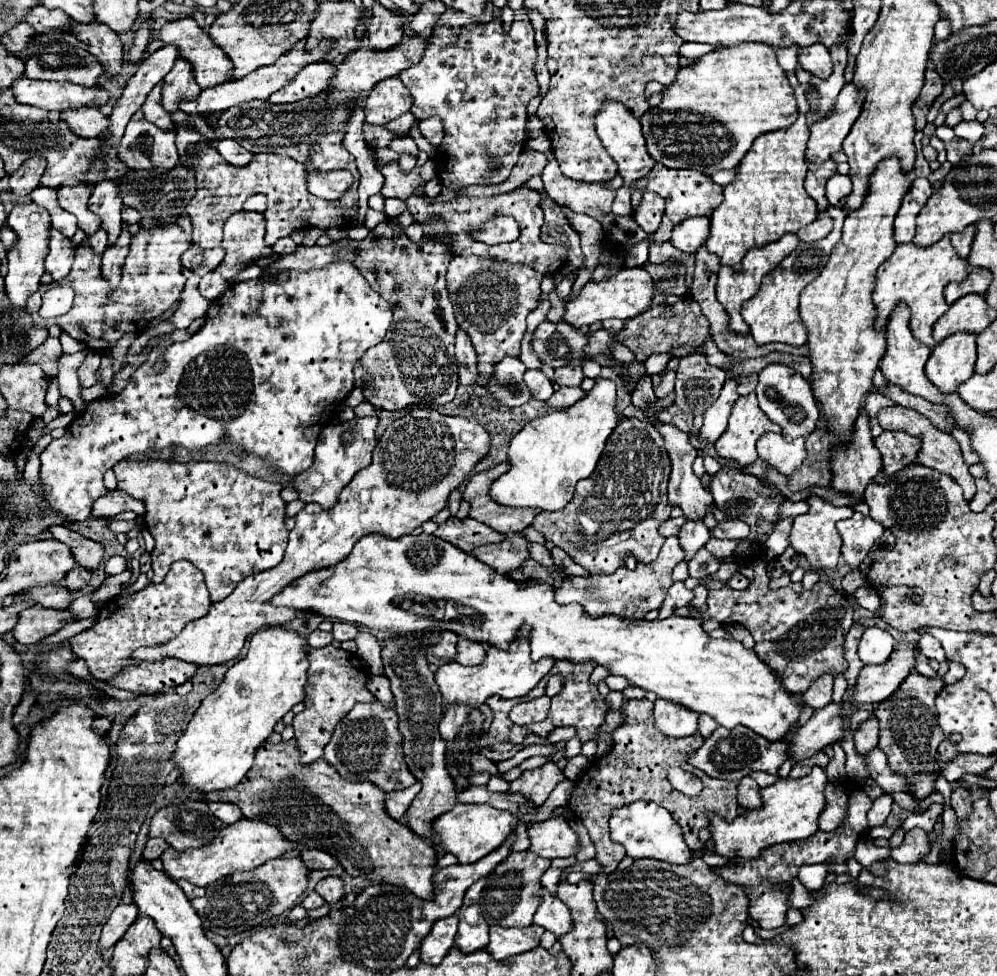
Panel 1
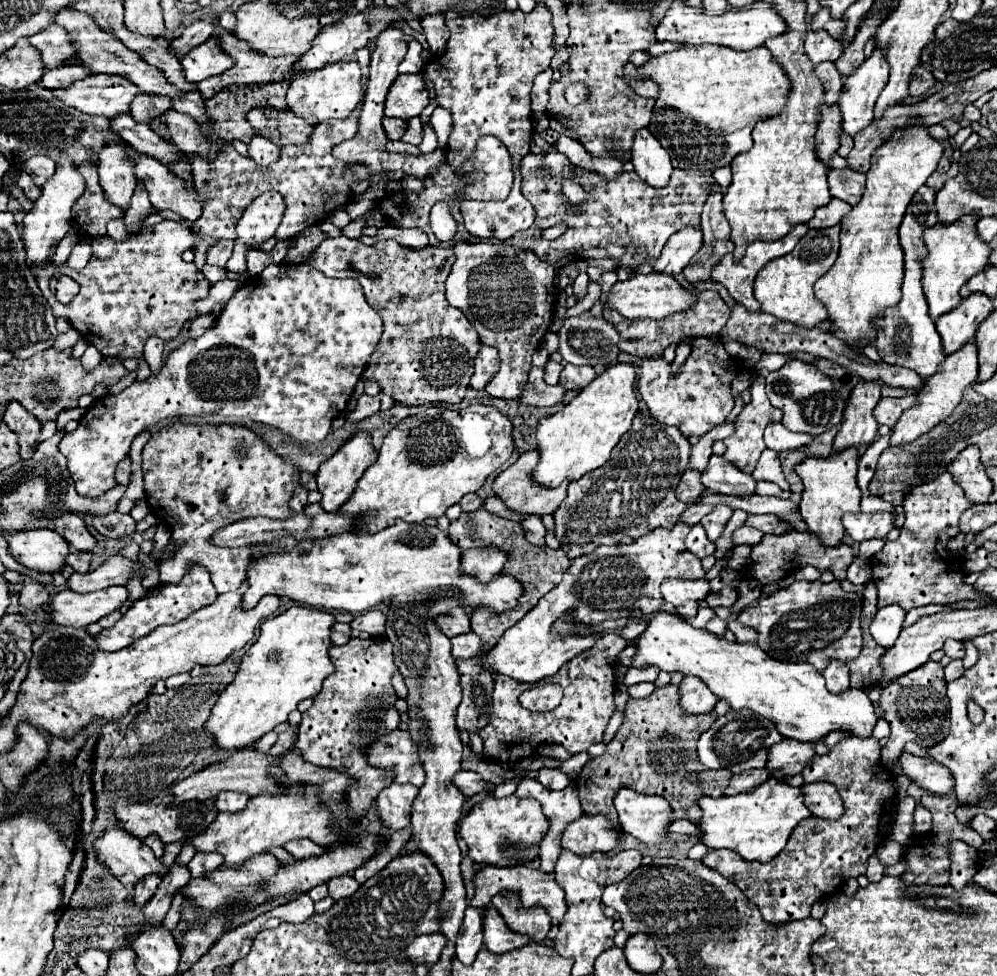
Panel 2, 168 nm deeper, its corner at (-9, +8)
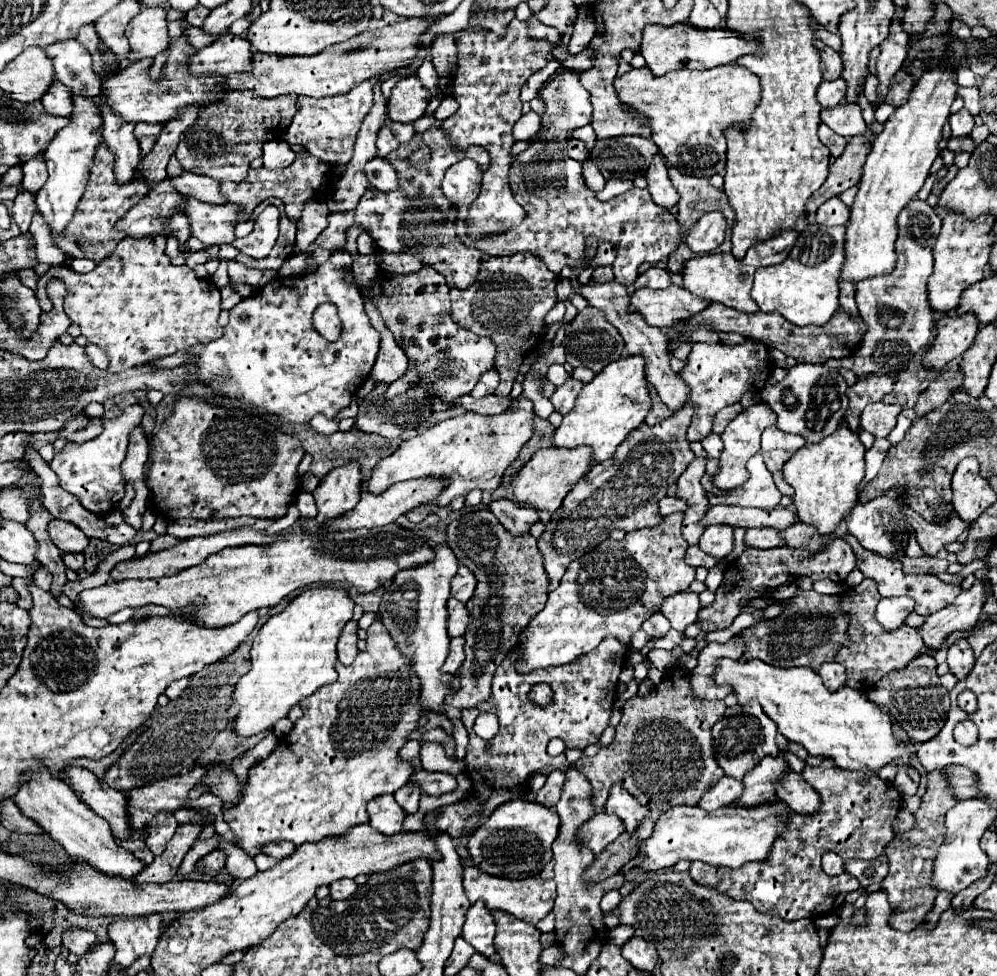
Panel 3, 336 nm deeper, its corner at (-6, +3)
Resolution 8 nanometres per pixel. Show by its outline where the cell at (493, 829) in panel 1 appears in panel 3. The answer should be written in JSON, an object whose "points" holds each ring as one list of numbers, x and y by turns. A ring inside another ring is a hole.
{"points":[[506,801,498,805,476,831,472,831,468,841,472,863,488,875,500,875,508,879,524,879,528,875,538,875,552,859,550,847,558,835,558,825,558,815,536,801]]}

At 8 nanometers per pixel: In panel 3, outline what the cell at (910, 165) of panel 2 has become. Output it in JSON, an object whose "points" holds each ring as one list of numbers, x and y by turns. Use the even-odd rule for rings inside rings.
{"points":[[946,69,926,71,914,85,908,101,884,123,884,131,874,139,872,151,864,163,860,189,846,223,846,259,838,281,864,281,876,275,888,275,896,267,894,241,898,235,898,213,922,189,930,165,940,155,938,143,942,127,948,121,950,105,956,99,954,75]]}

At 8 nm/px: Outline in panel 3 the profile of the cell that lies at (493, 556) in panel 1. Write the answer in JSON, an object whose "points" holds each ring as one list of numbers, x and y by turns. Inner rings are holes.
{"points":[[466,565,458,567,458,573,452,579,452,597,466,603,476,589,476,577,472,571,468,571]]}

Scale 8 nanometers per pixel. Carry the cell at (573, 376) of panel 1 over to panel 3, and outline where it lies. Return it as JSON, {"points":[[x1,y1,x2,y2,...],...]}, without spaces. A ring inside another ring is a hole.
{"points":[[568,377,566,383,558,385,556,391,554,391,554,395,550,397,554,409,556,409,558,413,566,415,566,413,574,407,574,401,576,401,576,397,578,397,582,385,584,385,584,383,578,381,578,379,574,379,574,377]]}

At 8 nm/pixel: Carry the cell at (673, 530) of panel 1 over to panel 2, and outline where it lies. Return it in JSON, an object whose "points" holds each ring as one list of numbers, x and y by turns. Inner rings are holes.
{"points":[[691,504,691,506,687,506,687,510,681,514,681,520,687,522,689,526,695,526,695,524,699,524,701,518,707,516,711,510,713,510,713,506,709,506,709,504]]}

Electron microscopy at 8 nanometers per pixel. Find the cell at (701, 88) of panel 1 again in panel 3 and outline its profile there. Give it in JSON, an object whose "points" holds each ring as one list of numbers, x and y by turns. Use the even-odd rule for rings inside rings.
{"points":[[718,65,704,71,692,71,692,69,678,69,668,71,666,75,656,77,648,67,632,69,630,73,624,73,614,81,616,93,620,101,634,111,648,115,650,127,652,127,652,141,658,145,660,153,668,159,668,163,676,163,680,167,680,147,696,147,696,151,716,151,716,159,726,159,726,137,724,129,732,125,746,125,756,111,760,99,762,99,762,87,760,79,750,73,742,65]]}

